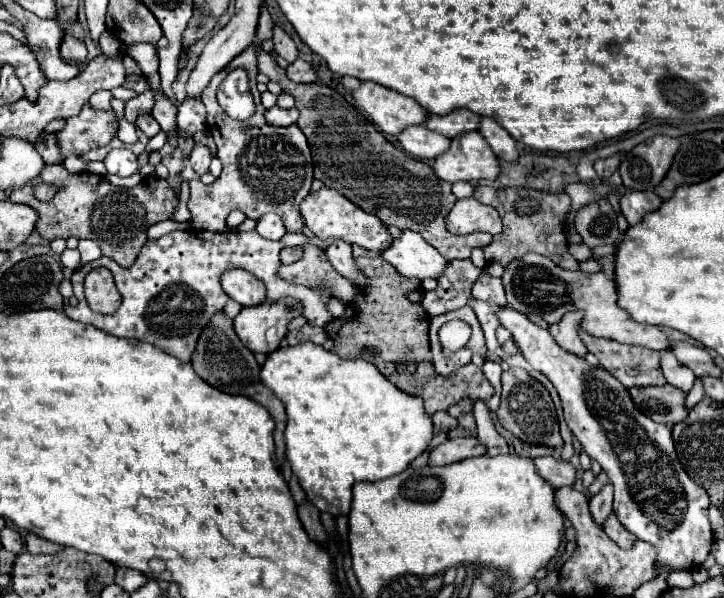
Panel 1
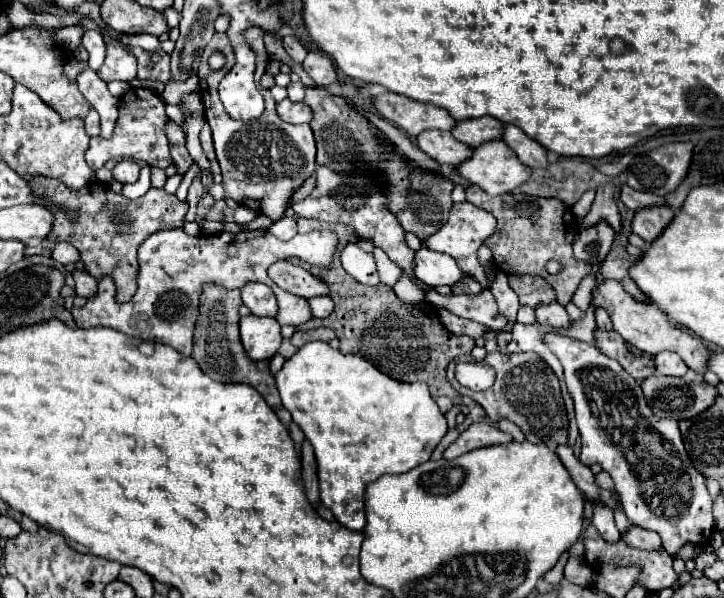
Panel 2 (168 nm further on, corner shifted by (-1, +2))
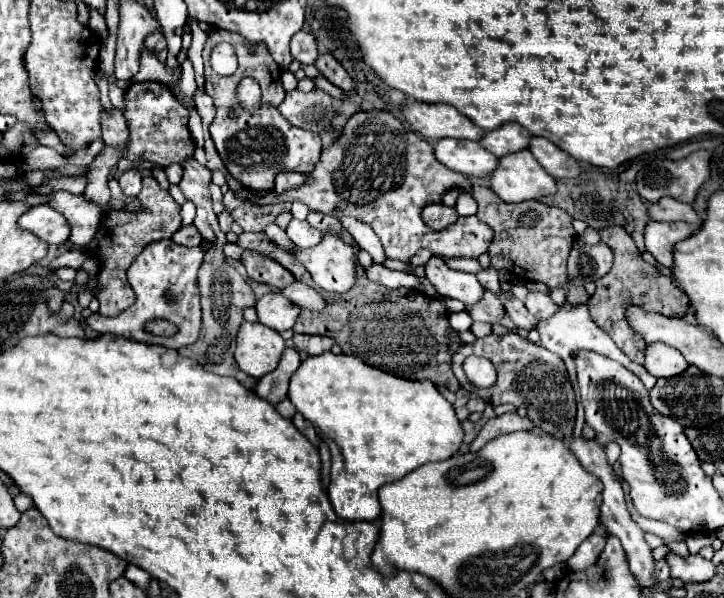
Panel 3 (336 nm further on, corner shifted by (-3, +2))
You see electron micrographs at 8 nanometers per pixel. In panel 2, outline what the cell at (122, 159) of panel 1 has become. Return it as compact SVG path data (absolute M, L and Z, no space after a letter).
M120 160L114 164L112 168L112 176L122 182L122 184L128 184L128 182L136 182L138 180L138 172L140 172L140 166L134 162L134 160Z

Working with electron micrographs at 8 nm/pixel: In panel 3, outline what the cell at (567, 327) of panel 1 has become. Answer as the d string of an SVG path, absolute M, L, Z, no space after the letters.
M528 292L526 300L524 300L524 306L528 308L530 314L538 316L538 318L548 318L552 314L556 314L560 308L550 300L548 294L540 294L540 292Z

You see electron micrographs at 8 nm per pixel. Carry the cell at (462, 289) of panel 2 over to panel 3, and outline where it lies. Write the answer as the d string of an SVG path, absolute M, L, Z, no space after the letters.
M484 292L484 298L474 304L474 306L468 306L468 312L472 316L472 320L478 320L478 322L496 322L496 320L502 320L504 318L504 306L502 306L502 300L492 294L492 292Z

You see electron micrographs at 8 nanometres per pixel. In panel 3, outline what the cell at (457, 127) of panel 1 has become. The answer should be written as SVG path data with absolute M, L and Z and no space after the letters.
M510 122L510 124L504 124L502 128L498 130L490 130L484 134L484 138L480 140L480 144L492 152L494 156L502 158L504 154L514 154L514 152L520 152L520 150L526 150L528 148L528 142L530 142L532 134L528 130L524 130L520 124L516 122Z

